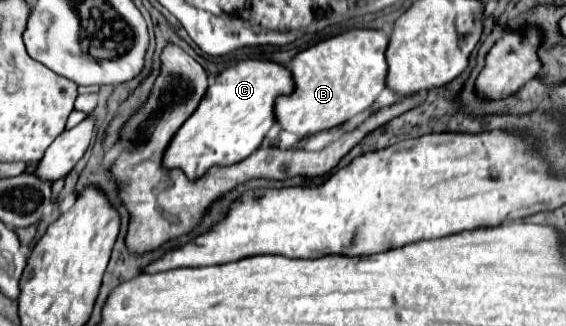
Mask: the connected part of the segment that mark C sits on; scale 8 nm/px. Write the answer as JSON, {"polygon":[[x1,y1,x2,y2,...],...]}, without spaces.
{"polygon":[[246,59,224,69,212,87,208,87,198,109,180,127,164,153,168,169,180,167,188,179,202,177,214,165,234,165,252,155,270,127,276,123,274,101,294,91,294,79,288,67,276,61]]}

